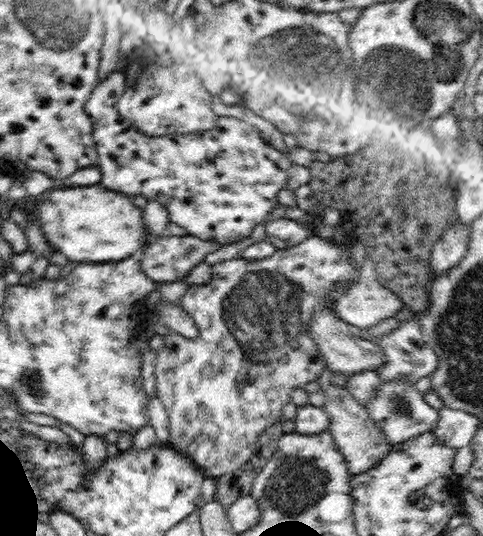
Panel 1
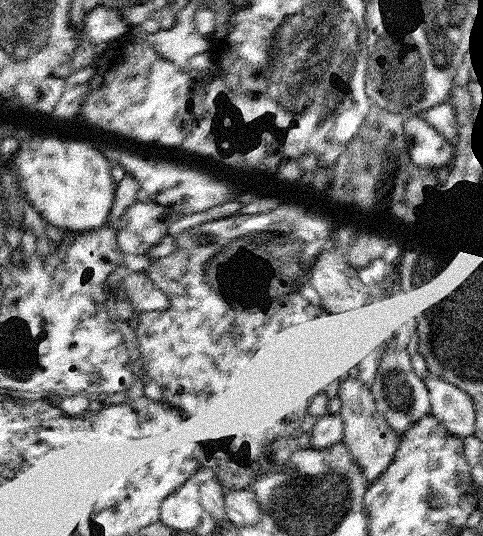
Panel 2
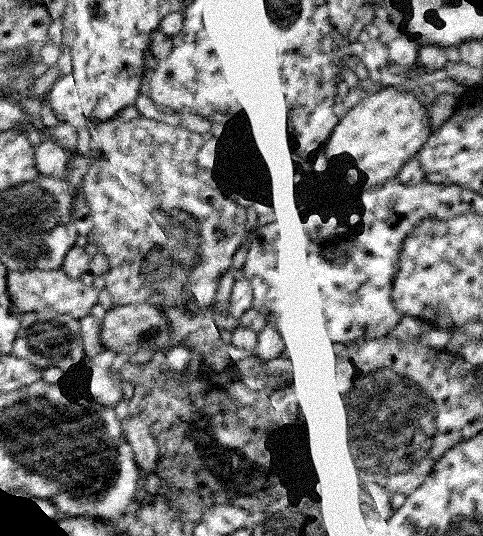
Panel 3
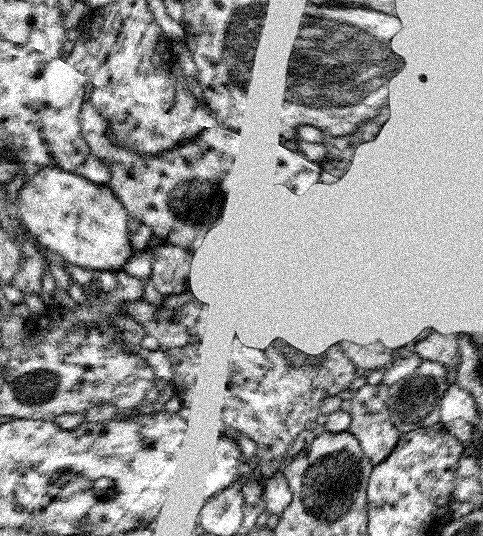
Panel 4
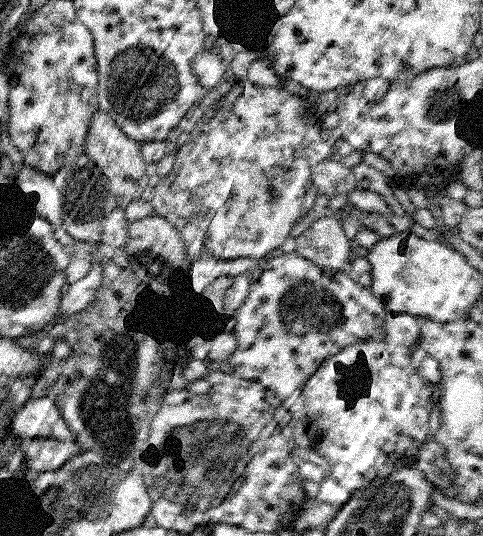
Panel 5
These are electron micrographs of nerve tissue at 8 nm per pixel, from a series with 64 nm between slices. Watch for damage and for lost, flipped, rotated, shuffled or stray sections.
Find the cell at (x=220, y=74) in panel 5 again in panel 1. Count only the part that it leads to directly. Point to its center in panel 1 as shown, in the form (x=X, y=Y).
(x=244, y=515)

